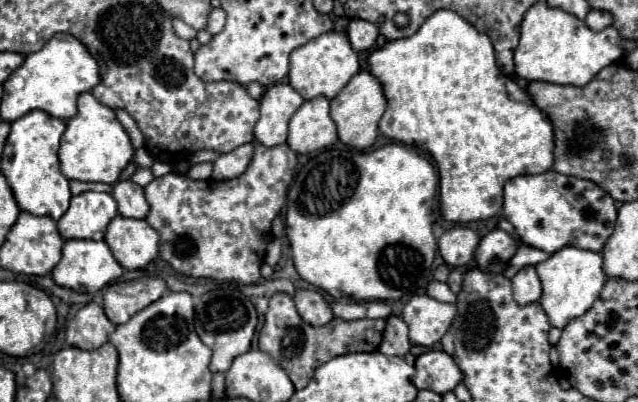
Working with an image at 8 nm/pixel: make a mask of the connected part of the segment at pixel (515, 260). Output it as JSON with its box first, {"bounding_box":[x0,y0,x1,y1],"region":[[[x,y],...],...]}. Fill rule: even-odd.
{"bounding_box":[503,244,549,278],"region":[[[522,244],[515,255],[507,262],[507,268],[503,270],[503,276],[507,278],[513,278],[513,274],[517,274],[517,270],[521,270],[521,266],[527,266],[527,264],[537,264],[537,262],[543,262],[549,254],[545,254],[543,250],[533,248]]]}

